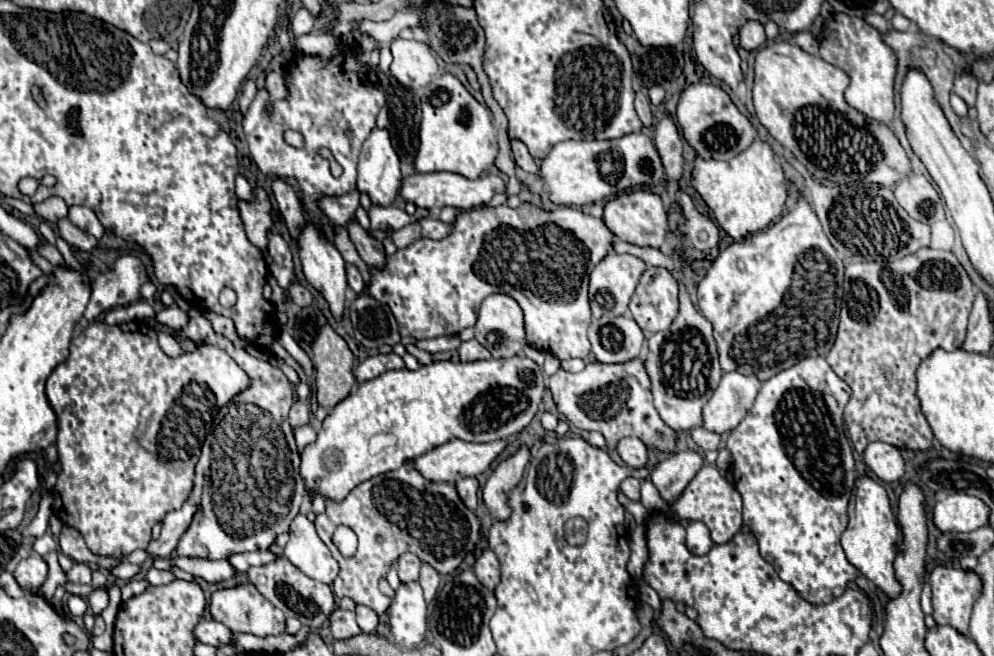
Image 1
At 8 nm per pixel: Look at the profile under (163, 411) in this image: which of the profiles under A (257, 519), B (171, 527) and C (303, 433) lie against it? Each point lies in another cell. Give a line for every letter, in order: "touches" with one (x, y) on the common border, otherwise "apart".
A: touches (237, 364)
B: touches (174, 510)
C: apart

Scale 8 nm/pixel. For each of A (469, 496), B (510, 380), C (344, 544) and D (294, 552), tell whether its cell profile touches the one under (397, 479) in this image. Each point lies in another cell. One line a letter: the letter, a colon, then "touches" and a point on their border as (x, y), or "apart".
A: touches (462, 500)
B: touches (367, 480)
C: touches (338, 548)
D: touches (328, 549)

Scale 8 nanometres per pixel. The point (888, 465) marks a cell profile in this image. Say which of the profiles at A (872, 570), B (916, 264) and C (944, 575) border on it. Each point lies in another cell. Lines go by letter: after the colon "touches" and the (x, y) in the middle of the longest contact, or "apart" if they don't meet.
A: touches (876, 478)
B: touches (881, 442)
C: apart

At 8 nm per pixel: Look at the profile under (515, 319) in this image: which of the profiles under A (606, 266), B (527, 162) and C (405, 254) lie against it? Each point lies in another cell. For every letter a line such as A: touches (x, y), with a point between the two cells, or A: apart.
A: apart
B: apart
C: touches (517, 304)

